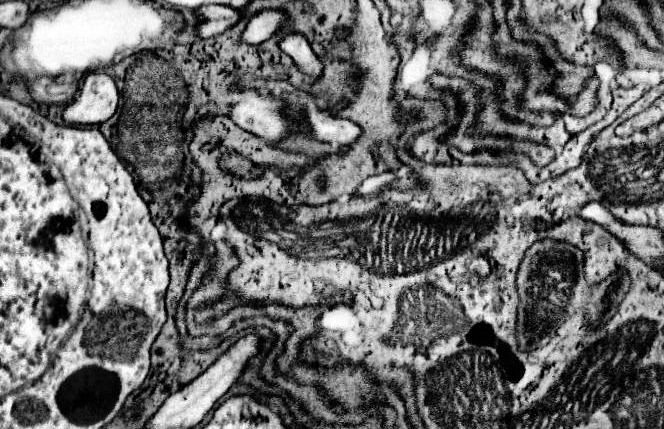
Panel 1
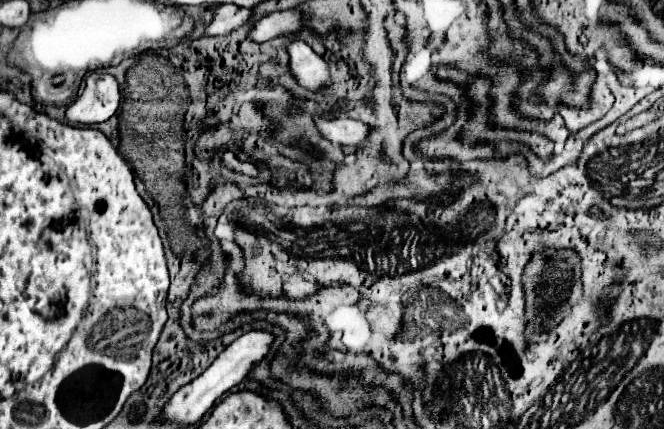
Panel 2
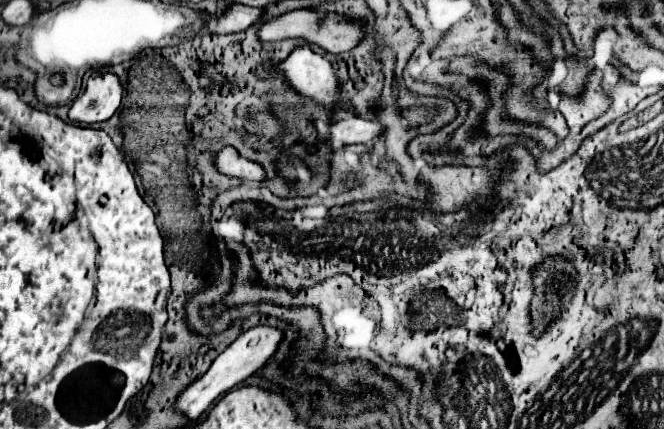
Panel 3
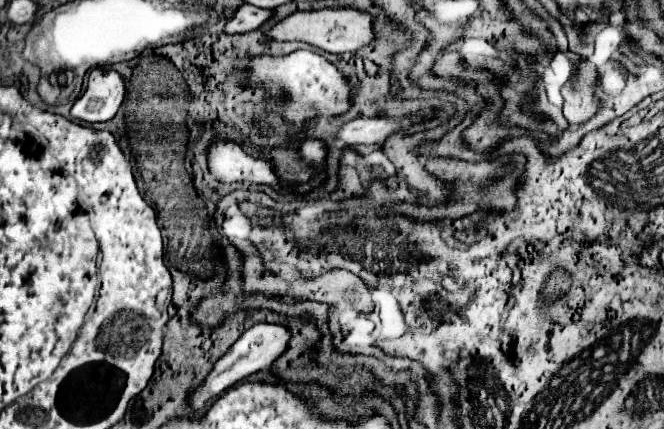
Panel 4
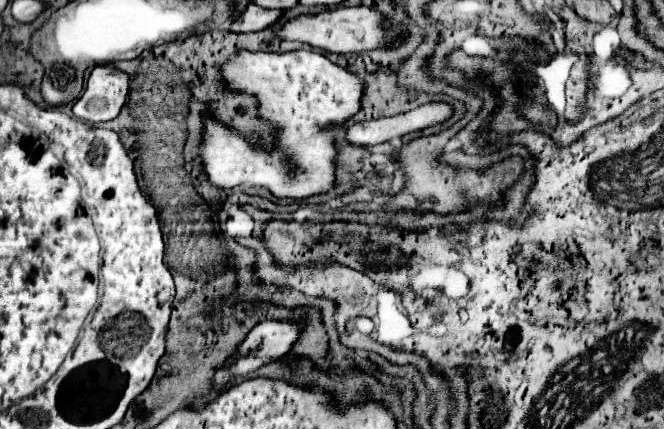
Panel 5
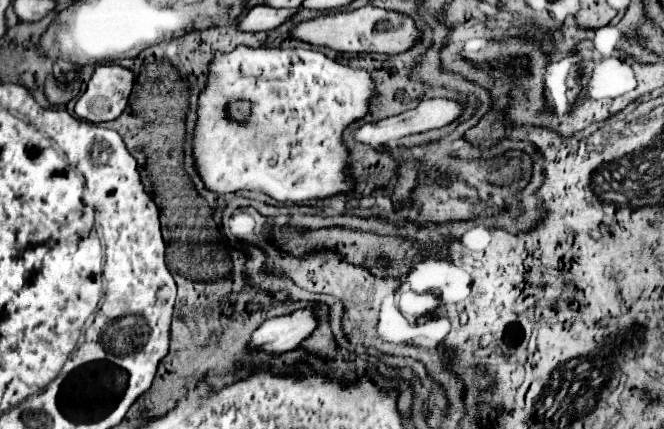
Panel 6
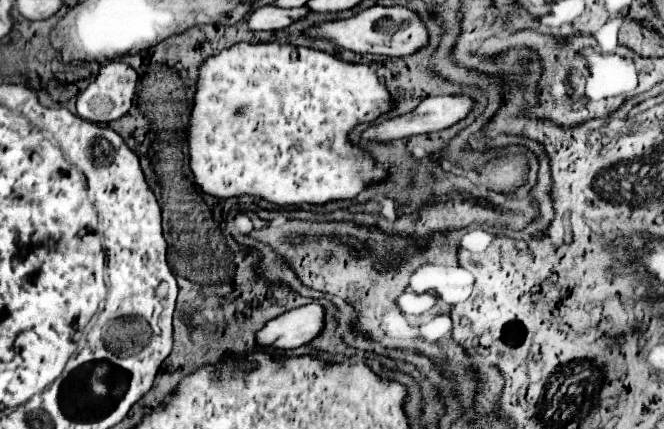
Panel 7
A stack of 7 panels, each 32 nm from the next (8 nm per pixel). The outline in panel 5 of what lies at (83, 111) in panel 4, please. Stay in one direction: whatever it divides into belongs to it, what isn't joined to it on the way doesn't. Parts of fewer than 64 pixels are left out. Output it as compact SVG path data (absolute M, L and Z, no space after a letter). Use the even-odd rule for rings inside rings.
M96 66L88 78L86 92L74 104L72 114L82 122L106 122L118 116L126 102L128 76L114 66Z

